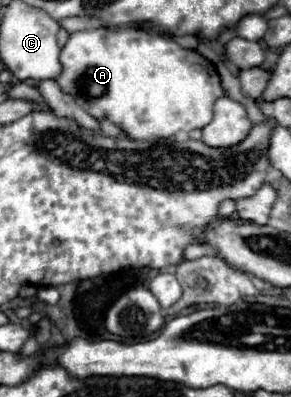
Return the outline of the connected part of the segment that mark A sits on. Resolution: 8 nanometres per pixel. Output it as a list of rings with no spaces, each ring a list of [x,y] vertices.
[[[101,27],[101,29],[95,29],[95,31],[75,31],[75,33],[69,33],[69,39],[67,39],[65,47],[61,49],[61,63],[63,63],[63,73],[57,79],[57,83],[61,85],[61,89],[65,89],[67,93],[73,93],[75,101],[89,115],[93,115],[95,119],[103,119],[103,117],[109,119],[127,137],[133,137],[133,139],[151,139],[151,137],[159,139],[159,137],[171,137],[177,131],[203,129],[211,121],[211,117],[213,117],[213,105],[215,105],[215,101],[225,95],[225,91],[221,87],[221,79],[217,75],[217,69],[215,69],[215,65],[209,59],[205,59],[203,55],[199,55],[193,49],[183,49],[181,45],[177,45],[175,41],[171,41],[167,37],[161,37],[161,35],[155,35],[155,33],[149,33],[149,31],[141,31],[141,29],[131,29],[131,27],[119,27],[119,31],[109,31],[109,27]]]

